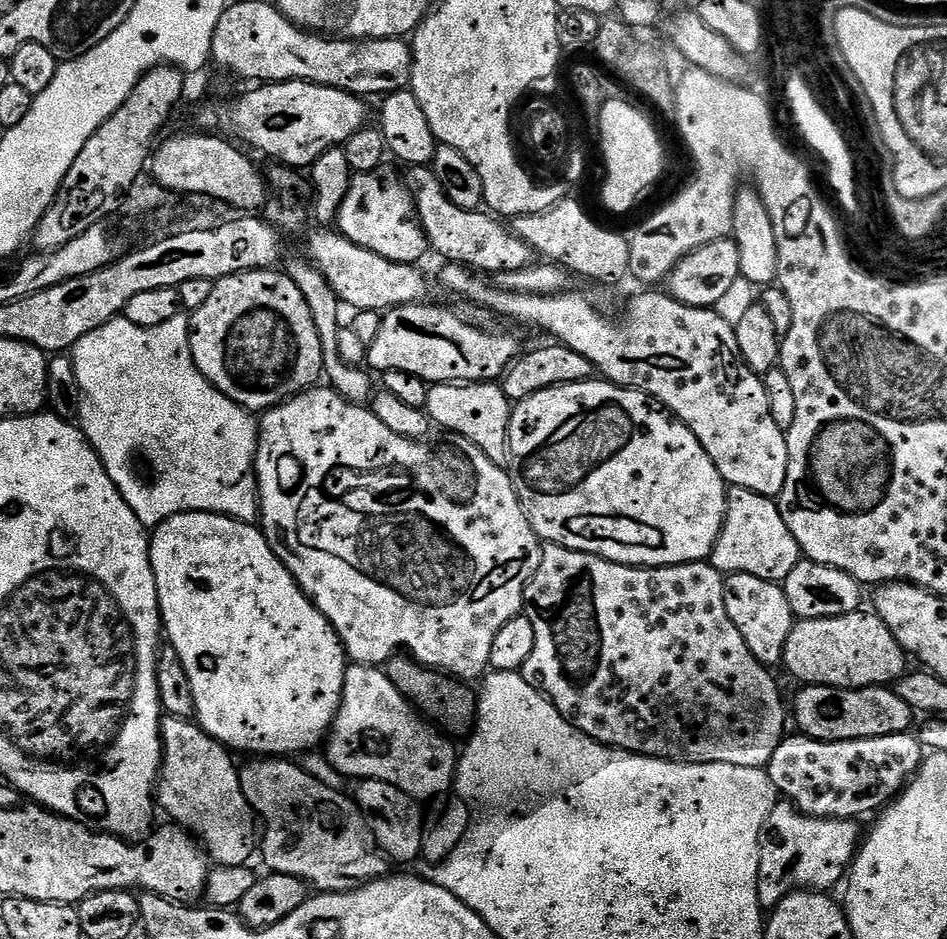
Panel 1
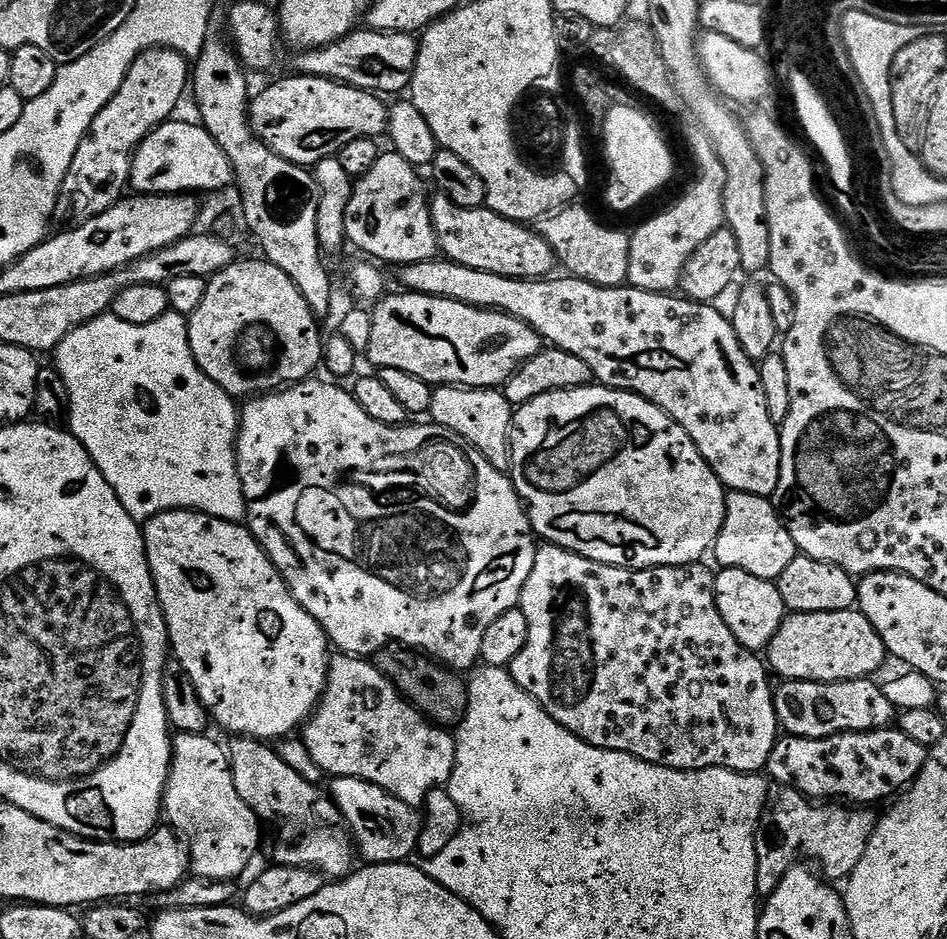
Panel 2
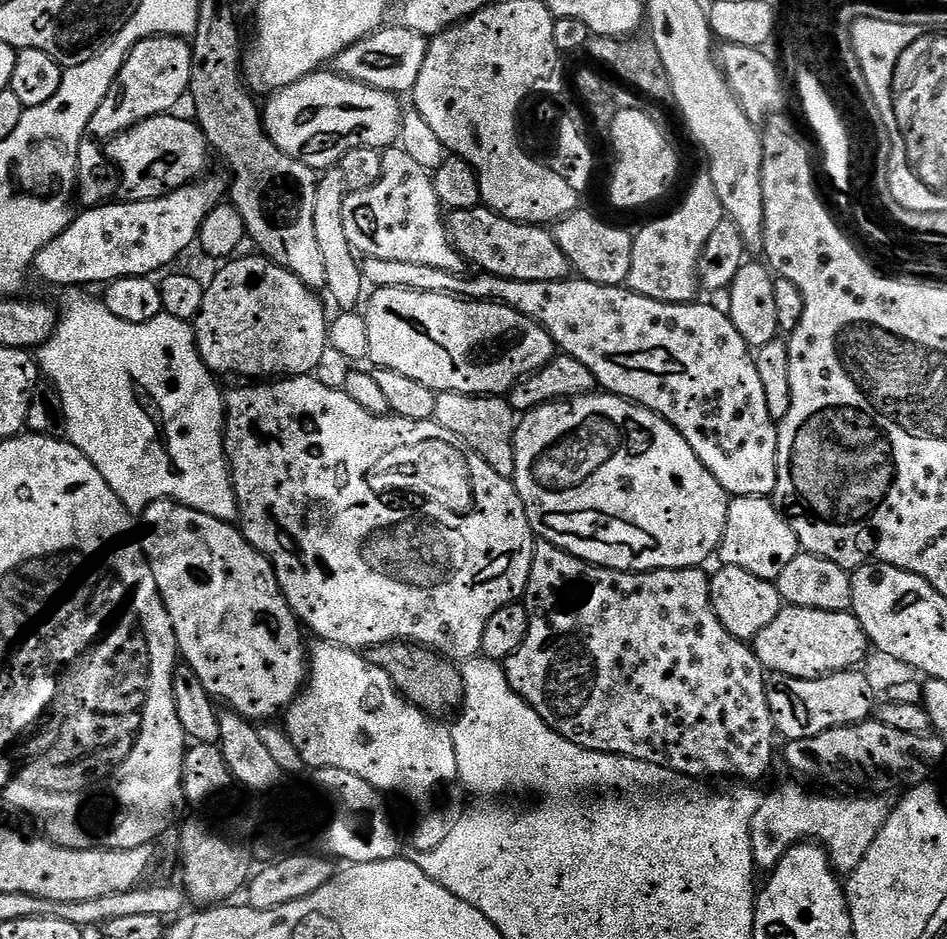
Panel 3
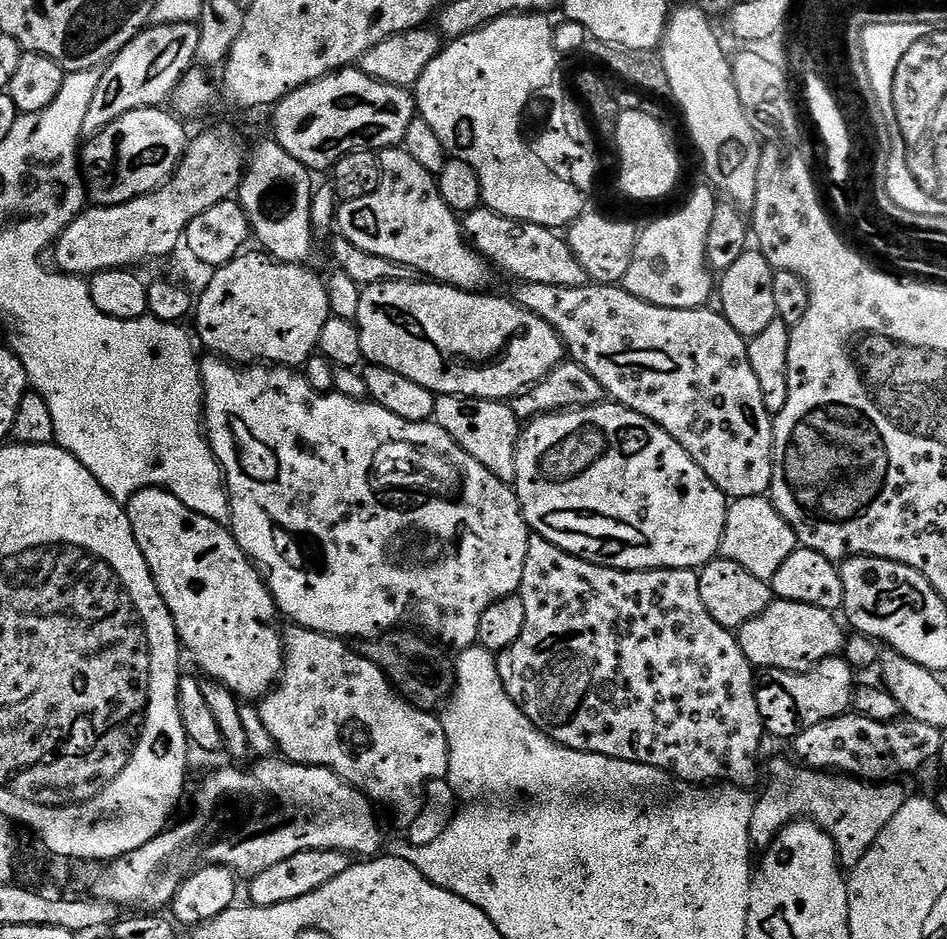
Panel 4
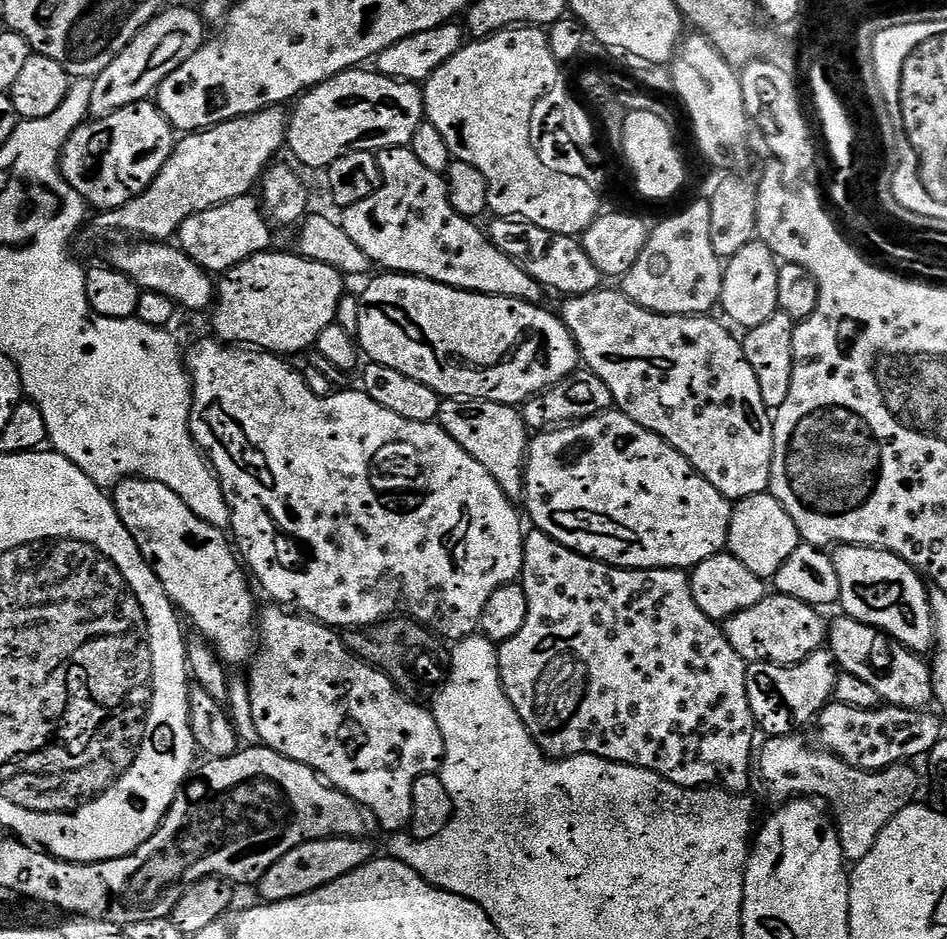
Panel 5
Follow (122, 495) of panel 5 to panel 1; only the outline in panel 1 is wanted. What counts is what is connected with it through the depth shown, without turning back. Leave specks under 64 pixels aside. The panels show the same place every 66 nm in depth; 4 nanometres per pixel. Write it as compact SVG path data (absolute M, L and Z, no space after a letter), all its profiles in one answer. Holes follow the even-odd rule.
M183 512L174 514L155 528L150 536L148 553L158 586L160 619L167 643L178 654L182 666L186 666L190 687L194 689L196 724L201 726L206 734L236 754L252 752L248 754L256 758L292 758L295 757L295 752L303 754L319 749L331 732L332 723L340 709L340 695L350 661L344 651L344 643L340 641L334 626L328 624L328 620L312 604L312 599L300 589L290 570L286 570L278 554L274 554L263 531L255 523L235 520L232 516L219 516L213 512Z

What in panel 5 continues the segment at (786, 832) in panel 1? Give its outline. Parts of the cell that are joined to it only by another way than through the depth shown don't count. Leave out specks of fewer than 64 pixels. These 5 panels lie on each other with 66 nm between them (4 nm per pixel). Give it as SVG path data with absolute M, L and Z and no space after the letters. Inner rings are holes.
M800 734L767 737L758 748L758 776L759 772L774 795L784 796L780 798L815 798L827 805L834 817L836 832L840 835L845 861L848 862L866 858L866 854L870 854L870 850L874 850L874 842L878 842L878 834L882 834L884 827L907 804L911 804L917 799L916 791L920 788L919 774L907 763L896 764L892 768L883 768L880 772L867 772L842 762L832 752L823 751L816 746L811 748L800 737Z

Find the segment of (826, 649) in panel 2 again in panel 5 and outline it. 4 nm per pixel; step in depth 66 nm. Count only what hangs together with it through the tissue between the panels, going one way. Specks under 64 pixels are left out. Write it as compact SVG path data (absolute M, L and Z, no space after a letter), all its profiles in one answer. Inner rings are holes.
M765 594L762 602L734 614L723 621L722 627L730 646L734 646L748 664L795 666L825 647L829 625L824 624L820 616L823 615L817 609L806 602L798 602L798 598Z

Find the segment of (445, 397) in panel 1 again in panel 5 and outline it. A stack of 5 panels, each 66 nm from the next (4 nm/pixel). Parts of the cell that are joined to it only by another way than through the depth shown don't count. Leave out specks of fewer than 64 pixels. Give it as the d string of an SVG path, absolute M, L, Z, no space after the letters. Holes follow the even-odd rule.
M444 398L440 402L438 423L441 428L470 454L502 486L502 490L513 502L519 501L524 494L524 465L528 458L530 429L524 425L519 407L499 404L489 400L465 400L463 398Z

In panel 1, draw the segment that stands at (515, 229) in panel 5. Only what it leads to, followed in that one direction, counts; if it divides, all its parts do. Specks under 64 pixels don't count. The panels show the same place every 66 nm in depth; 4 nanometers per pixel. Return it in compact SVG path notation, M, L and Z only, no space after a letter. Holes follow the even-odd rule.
M416 166L409 167L407 172L409 176L407 179L410 181L410 187L418 205L418 219L424 226L424 233L428 235L433 253L436 251L438 255L444 256L440 258L453 264L466 264L480 274L513 272L527 268L533 263L534 253L531 246L522 242L522 238L515 236L511 227L504 225L503 228L500 225L503 223L499 219L493 218L484 210L474 212L454 210L435 179L427 175L424 177L420 173L423 171Z

